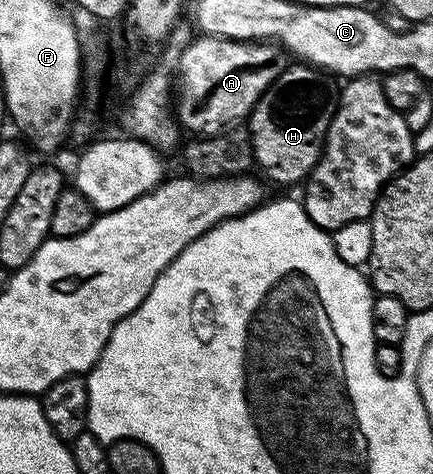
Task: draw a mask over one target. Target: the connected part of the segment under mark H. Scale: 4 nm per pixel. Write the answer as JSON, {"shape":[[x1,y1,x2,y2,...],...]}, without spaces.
{"shape":[[291,62,250,112,248,130,254,161,257,170,262,170,272,182,301,184,318,163,330,122,338,108,340,87,333,81,321,67]]}

